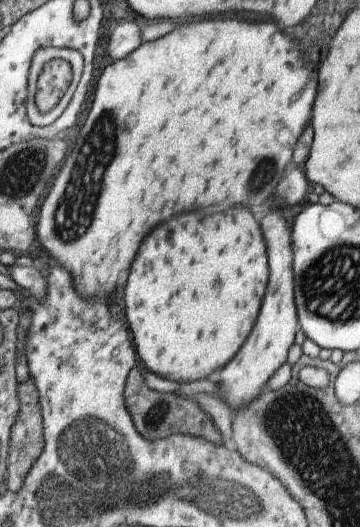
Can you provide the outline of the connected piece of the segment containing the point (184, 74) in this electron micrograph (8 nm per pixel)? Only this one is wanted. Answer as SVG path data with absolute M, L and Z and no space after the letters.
M202 19L194 23L186 23L176 27L172 33L164 35L156 41L142 42L142 45L122 59L110 63L102 71L96 87L92 107L88 111L88 117L80 131L80 137L76 139L74 149L66 157L60 175L54 181L54 187L50 189L48 197L44 199L38 215L36 225L36 237L46 247L50 258L55 259L62 269L72 273L74 289L86 297L86 299L103 298L116 287L120 271L126 271L144 239L144 235L158 223L168 221L172 215L182 211L202 211L202 213L220 213L226 211L232 205L262 205L270 200L271 196L286 171L286 167L292 164L294 147L310 123L312 107L318 91L318 73L306 71L306 63L300 55L300 49L296 43L290 43L290 37L282 33L282 29L274 21L244 21L244 19Z

